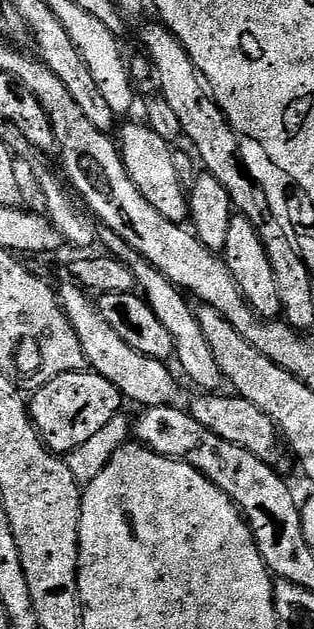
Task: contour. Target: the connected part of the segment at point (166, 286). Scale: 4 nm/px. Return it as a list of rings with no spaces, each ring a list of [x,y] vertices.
[[[109,232],[107,252],[119,261],[125,261],[132,268],[132,274],[136,276],[137,284],[141,289],[142,296],[148,302],[148,306],[158,315],[158,319],[173,336],[175,345],[175,360],[180,360],[184,373],[194,381],[202,391],[216,391],[221,384],[225,384],[224,372],[218,367],[218,359],[214,359],[214,351],[210,349],[210,343],[206,341],[206,335],[202,333],[202,327],[198,323],[193,306],[188,306],[189,298],[180,290],[173,281],[162,271],[158,271],[152,264],[140,256],[137,249],[132,249],[114,232]]]

